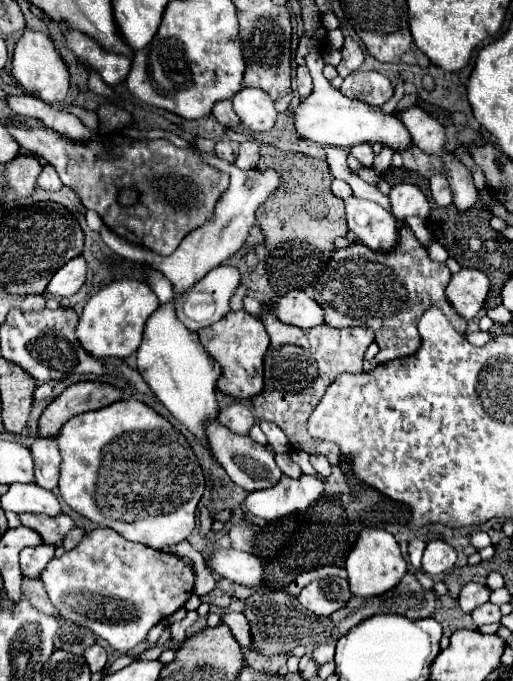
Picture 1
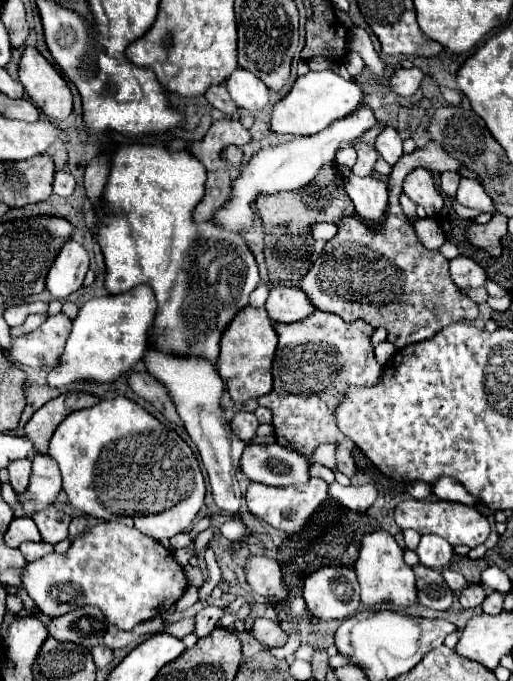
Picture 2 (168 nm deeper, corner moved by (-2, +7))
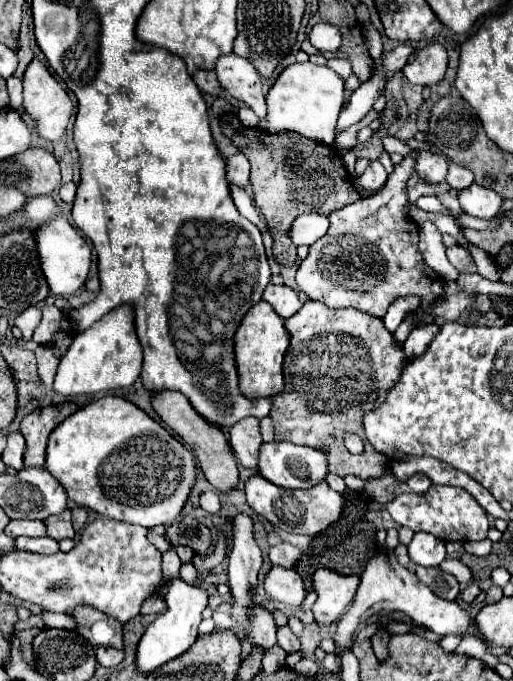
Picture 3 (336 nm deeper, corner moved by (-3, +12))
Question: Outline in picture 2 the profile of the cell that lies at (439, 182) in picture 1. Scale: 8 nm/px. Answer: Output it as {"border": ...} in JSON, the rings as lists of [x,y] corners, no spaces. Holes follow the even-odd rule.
{"border":[[[452,171],[440,173],[440,189],[442,189],[446,195],[450,195],[450,197],[456,195],[458,181],[460,181],[460,175],[458,175],[458,173],[452,173]]]}

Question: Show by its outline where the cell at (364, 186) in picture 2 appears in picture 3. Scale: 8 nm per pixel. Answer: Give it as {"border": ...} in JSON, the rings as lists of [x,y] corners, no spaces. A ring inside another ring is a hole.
{"border":[[[371,160],[367,170],[365,170],[365,174],[355,178],[355,184],[365,188],[365,190],[375,192],[375,190],[379,190],[385,184],[385,180],[387,180],[387,172],[385,172],[383,164],[379,160]]]}

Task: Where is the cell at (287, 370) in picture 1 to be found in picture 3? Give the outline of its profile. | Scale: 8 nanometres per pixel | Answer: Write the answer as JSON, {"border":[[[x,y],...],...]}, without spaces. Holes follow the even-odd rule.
{"border":[[[307,300],[301,310],[285,320],[285,328],[291,334],[291,346],[285,356],[285,392],[277,394],[273,398],[273,410],[271,420],[275,426],[275,440],[277,442],[293,442],[303,446],[329,446],[329,472],[337,476],[359,476],[363,480],[379,478],[385,474],[389,458],[377,452],[367,440],[363,432],[363,416],[379,404],[383,404],[383,398],[387,398],[387,392],[397,384],[403,364],[407,362],[401,346],[395,342],[393,332],[387,332],[381,318],[375,318],[371,314],[365,314],[361,310],[333,310],[327,308],[323,302]],[[347,432],[355,432],[361,436],[365,444],[365,452],[361,456],[353,456],[345,444],[343,436]]]}

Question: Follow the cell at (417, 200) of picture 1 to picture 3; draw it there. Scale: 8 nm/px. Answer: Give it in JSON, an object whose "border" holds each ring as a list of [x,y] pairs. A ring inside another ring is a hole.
{"border":[[[417,150],[417,152],[419,152],[417,168],[415,168],[417,174],[429,184],[443,182],[447,176],[447,170],[449,170],[449,160],[431,150]]]}

